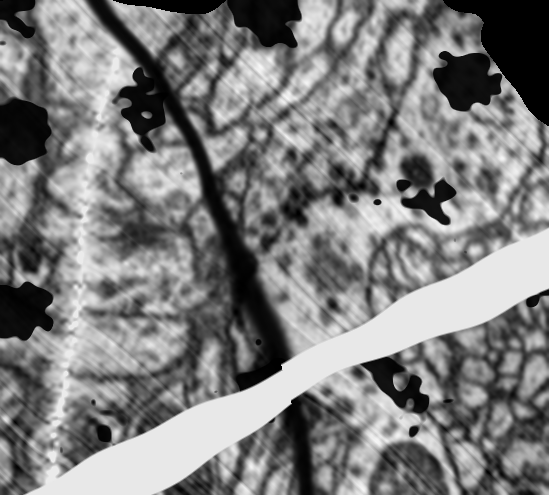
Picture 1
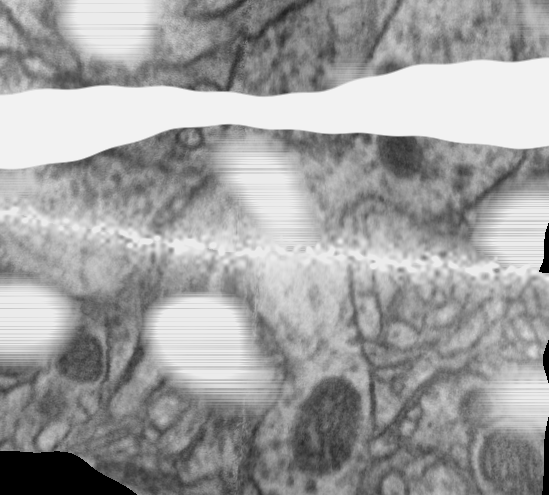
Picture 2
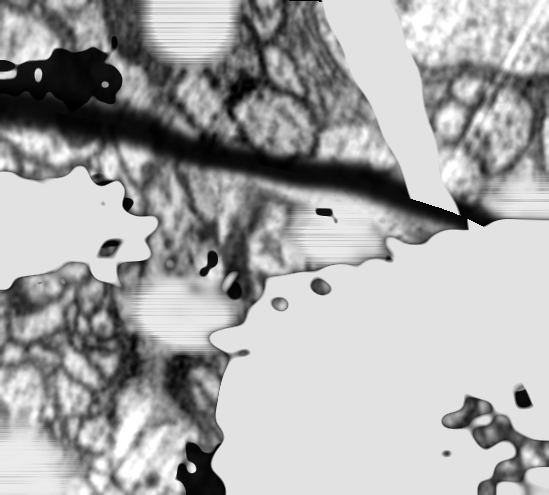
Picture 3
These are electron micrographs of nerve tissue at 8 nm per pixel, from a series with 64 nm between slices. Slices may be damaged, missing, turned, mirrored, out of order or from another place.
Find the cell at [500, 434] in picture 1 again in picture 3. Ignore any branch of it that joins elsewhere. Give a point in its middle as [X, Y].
[70, 395]

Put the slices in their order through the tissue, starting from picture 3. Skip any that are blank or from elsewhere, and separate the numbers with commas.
3, 2, 1

